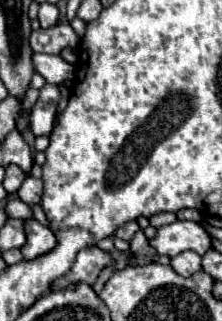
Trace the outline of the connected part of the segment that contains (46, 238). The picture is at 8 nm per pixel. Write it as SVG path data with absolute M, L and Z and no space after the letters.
M36 219L26 221L26 243L22 245L22 255L24 259L36 259L56 247L56 235L52 233L50 227L40 225Z

